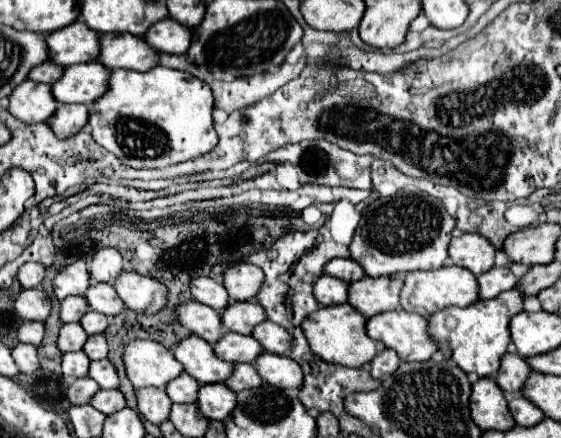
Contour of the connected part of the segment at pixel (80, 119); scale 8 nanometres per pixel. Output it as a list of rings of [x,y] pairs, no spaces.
[[[84,104],[58,106],[56,114],[48,120],[48,124],[60,138],[68,138],[88,124],[88,108]]]

